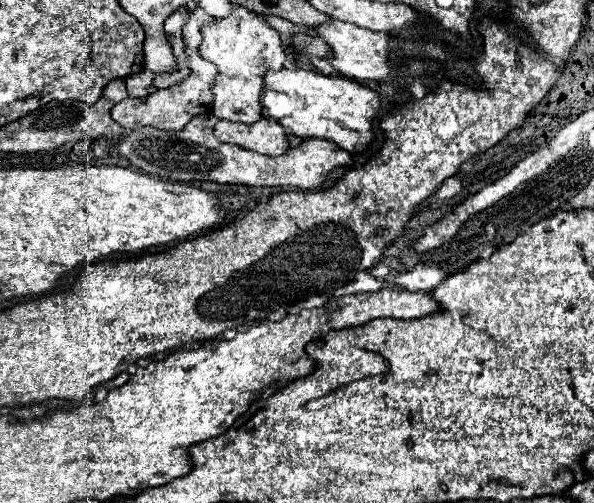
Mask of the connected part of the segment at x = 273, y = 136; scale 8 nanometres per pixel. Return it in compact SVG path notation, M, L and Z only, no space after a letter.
M260 118L256 124L236 124L220 120L214 128L214 136L220 142L236 144L244 150L252 150L264 156L280 156L288 150L286 128L278 122Z

